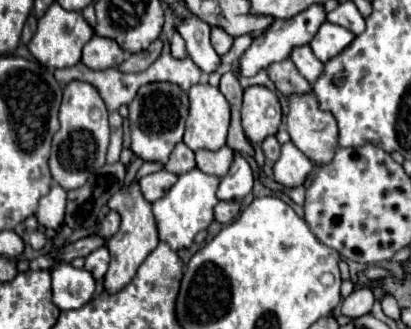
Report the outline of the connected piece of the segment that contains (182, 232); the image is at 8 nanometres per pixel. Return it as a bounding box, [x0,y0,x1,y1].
[152,168,220,252]

